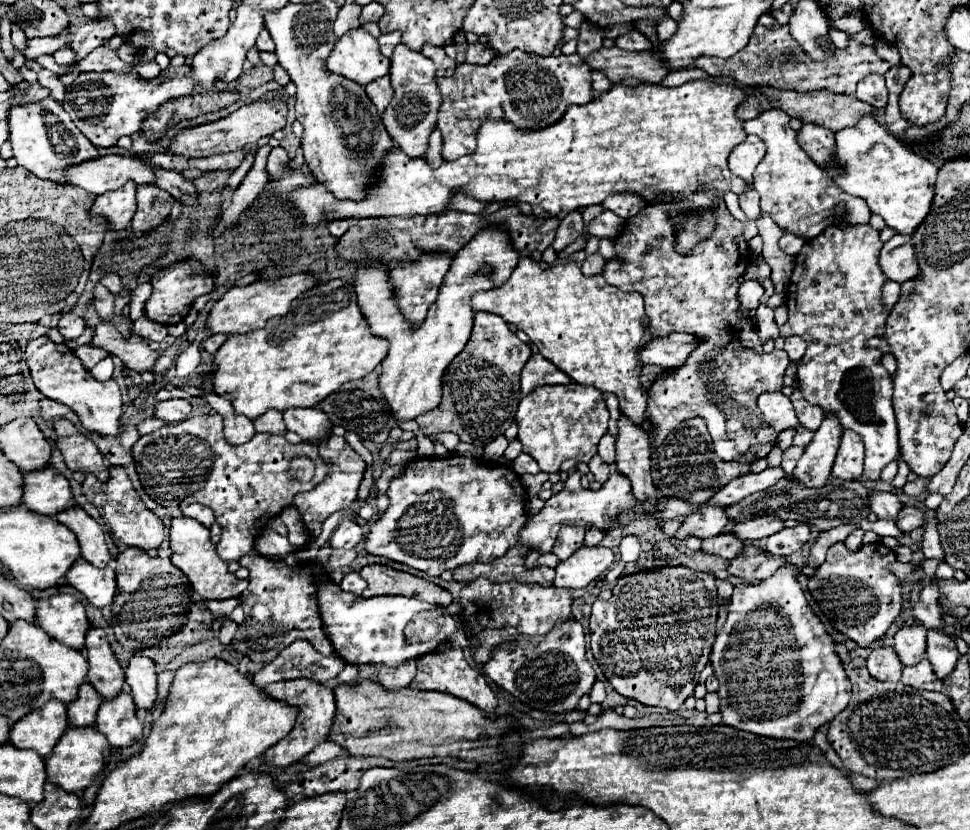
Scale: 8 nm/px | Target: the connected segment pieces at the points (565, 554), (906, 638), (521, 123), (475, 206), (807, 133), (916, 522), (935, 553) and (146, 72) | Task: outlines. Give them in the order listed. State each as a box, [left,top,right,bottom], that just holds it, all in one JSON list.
[[553,526,585,560],[895,624,927,666],[437,50,593,160],[451,194,485,214],[797,122,835,164],[895,506,925,532],[921,518,945,562],[137,60,161,78]]

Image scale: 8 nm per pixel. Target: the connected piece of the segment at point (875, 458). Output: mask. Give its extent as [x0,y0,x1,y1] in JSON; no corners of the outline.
[781,224,899,480]

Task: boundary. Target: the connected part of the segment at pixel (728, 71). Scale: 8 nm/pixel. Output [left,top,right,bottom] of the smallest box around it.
[695,14,891,94]

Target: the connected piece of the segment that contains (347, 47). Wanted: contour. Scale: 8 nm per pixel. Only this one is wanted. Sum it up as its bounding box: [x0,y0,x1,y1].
[327,28,389,86]

